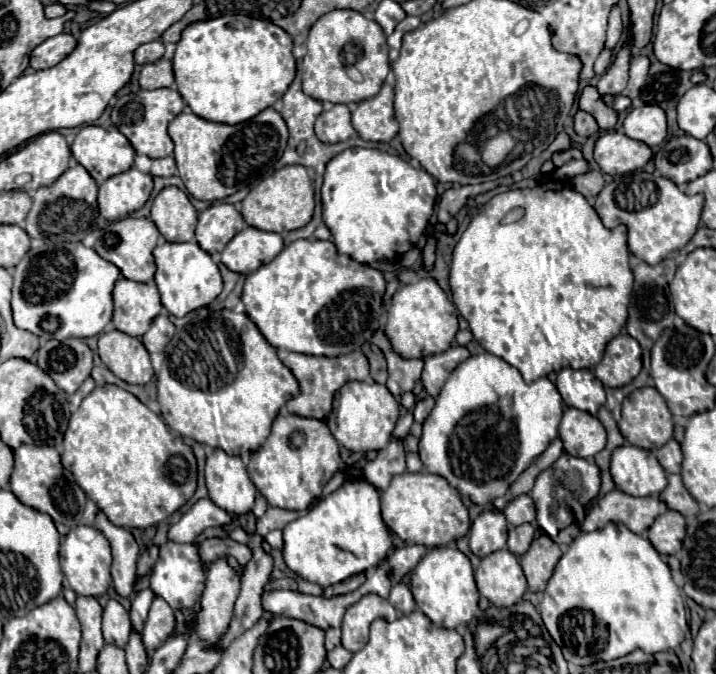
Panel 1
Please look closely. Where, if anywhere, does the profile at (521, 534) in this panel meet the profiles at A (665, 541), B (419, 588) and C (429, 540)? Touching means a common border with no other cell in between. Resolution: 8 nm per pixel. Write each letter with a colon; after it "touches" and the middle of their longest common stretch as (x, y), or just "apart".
A: apart
B: apart
C: apart

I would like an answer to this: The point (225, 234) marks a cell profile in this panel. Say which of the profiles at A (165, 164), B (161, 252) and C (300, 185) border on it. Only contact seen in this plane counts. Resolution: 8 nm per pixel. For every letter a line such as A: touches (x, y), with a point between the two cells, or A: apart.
A: apart
B: touches (203, 249)
C: touches (242, 215)

